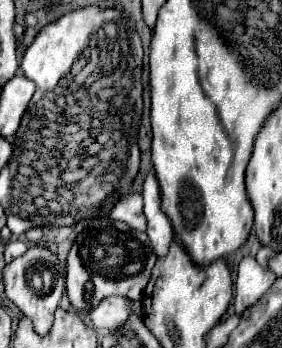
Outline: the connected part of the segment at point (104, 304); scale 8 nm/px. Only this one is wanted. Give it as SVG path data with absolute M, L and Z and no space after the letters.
M108 297L102 299L92 311L90 311L90 321L98 331L114 331L120 325L126 323L130 317L130 303L120 297Z

